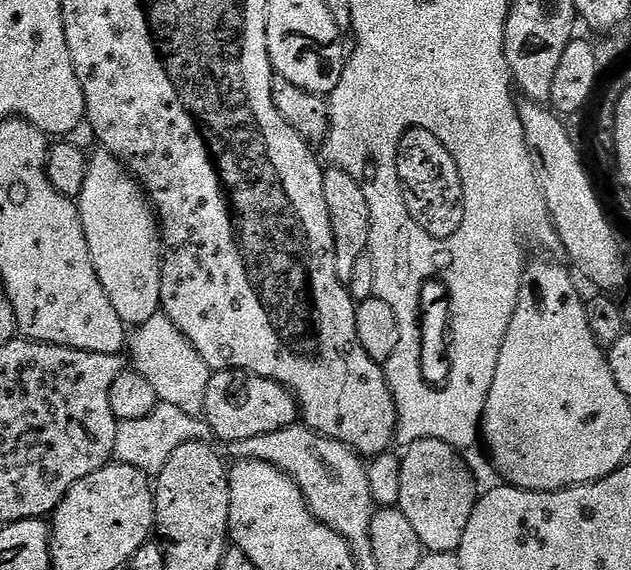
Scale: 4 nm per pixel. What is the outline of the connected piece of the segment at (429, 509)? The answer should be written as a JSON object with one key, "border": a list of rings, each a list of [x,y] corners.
{"border":[[[427,438],[407,445],[406,454],[401,457],[401,495],[399,496],[398,509],[403,512],[414,530],[418,534],[419,542],[423,544],[425,551],[434,554],[450,554],[459,551],[462,535],[470,522],[470,516],[476,507],[479,498],[479,489],[476,490],[476,482],[464,464],[459,451],[452,445],[446,444],[441,438]]]}

